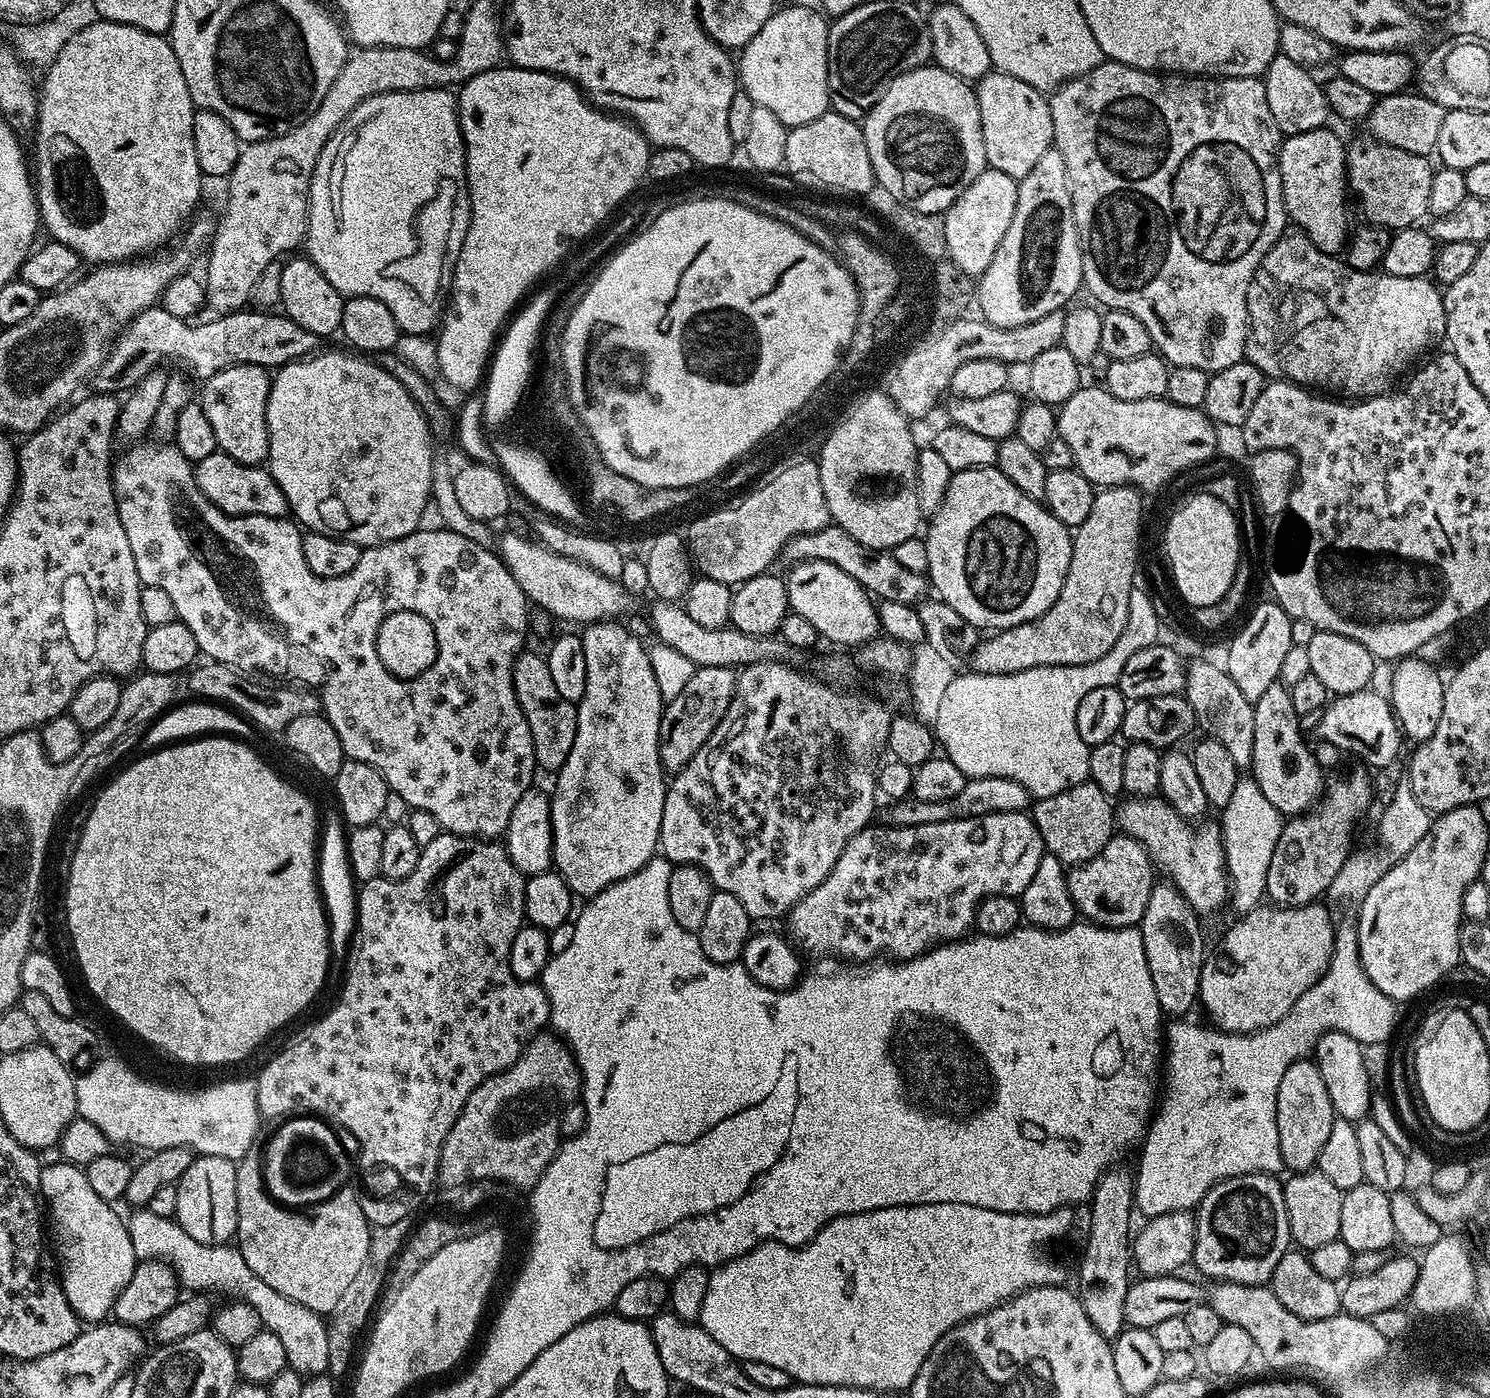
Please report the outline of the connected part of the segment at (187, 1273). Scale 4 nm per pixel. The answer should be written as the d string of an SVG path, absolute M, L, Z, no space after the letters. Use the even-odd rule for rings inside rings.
M146 1206L137 1207L133 1212L136 1213L132 1217L129 1215L126 1223L130 1234L130 1242L134 1242L134 1254L137 1261L164 1260L176 1271L176 1276L179 1278L181 1285L196 1294L233 1292L236 1295L233 1297L239 1298L243 1303L254 1306L254 1310L258 1310L261 1325L267 1331L278 1334L282 1346L286 1346L288 1367L305 1378L323 1376L328 1372L330 1338L328 1337L328 1325L321 1313L302 1306L302 1302L294 1302L290 1298L286 1298L286 1294L278 1294L278 1290L274 1290L274 1286L266 1286L266 1282L262 1282L262 1278L258 1278L258 1274L254 1274L254 1270L250 1270L250 1266L246 1266L246 1258L242 1258L239 1247L233 1246L231 1243L203 1244L198 1242L196 1239L190 1238L190 1234L186 1234L186 1230L182 1230L182 1226L176 1219L171 1216L154 1214Z

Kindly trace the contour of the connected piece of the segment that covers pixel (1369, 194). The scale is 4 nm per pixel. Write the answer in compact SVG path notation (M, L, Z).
M1367 134L1361 136L1361 140L1347 145L1346 163L1348 187L1364 211L1363 219L1389 230L1413 227L1428 216L1434 171L1433 165L1428 165L1429 157L1398 150L1398 146L1386 146L1386 142L1374 140Z

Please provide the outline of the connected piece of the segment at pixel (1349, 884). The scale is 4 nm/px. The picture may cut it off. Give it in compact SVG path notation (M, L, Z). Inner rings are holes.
M1400 782L1393 790L1388 805L1380 812L1380 821L1376 824L1376 836L1380 841L1377 842L1376 848L1349 852L1346 862L1342 862L1342 870L1338 870L1338 874L1334 874L1334 882L1330 882L1327 899L1353 902L1364 900L1366 894L1370 894L1370 886L1374 886L1374 882L1378 882L1378 878L1382 878L1386 870L1390 870L1402 858L1406 858L1406 854L1410 854L1410 850L1414 850L1418 842L1422 842L1422 834L1430 830L1433 819L1433 813L1418 806L1418 798L1414 798L1412 787L1406 782Z

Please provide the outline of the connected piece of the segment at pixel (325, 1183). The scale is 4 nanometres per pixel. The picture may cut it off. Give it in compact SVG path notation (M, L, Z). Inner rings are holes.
M296 1114L281 1124L269 1138L268 1149L262 1152L264 1187L276 1203L304 1210L329 1200L349 1183L352 1160L336 1137L337 1129L327 1119L316 1114Z

